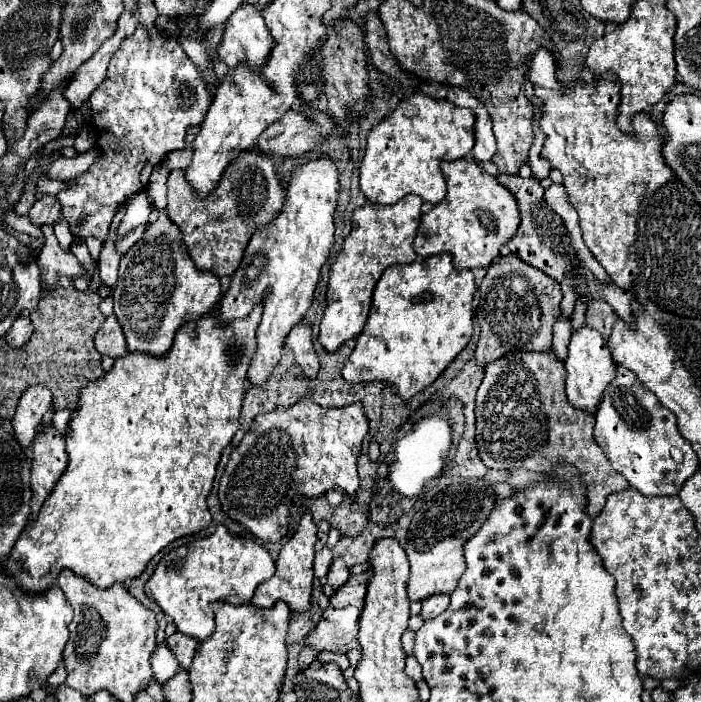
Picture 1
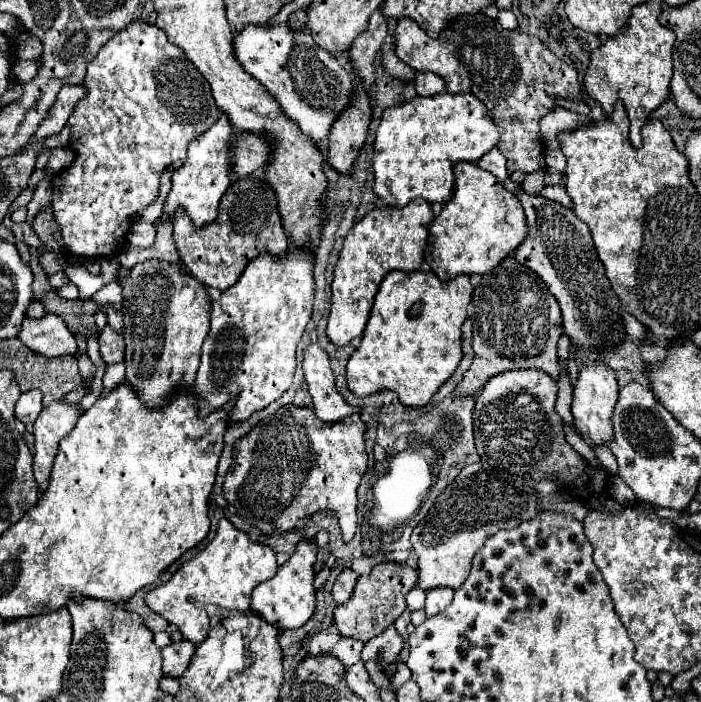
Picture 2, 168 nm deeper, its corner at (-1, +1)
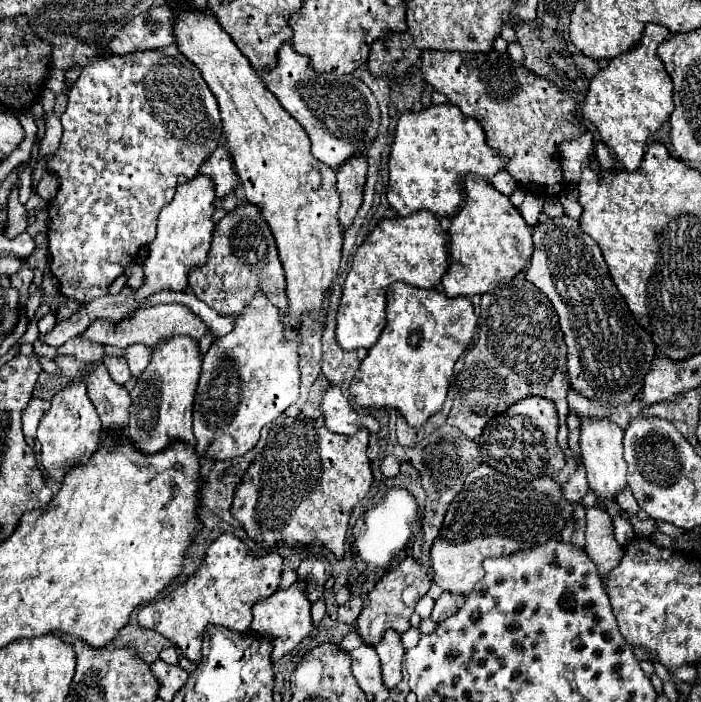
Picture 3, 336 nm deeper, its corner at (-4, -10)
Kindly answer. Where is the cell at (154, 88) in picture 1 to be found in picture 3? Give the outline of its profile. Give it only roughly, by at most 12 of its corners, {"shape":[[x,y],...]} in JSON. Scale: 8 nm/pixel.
{"shape":[[175,44],[99,56],[61,114],[61,294],[107,294],[219,146]]}

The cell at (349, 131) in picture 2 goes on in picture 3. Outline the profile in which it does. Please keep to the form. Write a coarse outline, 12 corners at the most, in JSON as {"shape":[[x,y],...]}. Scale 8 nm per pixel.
{"shape":[[365,156],[337,168],[339,222],[353,224],[361,206]]}

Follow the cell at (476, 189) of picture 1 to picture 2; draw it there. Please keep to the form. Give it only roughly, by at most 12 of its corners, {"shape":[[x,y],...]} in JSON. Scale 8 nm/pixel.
{"shape":[[476,163],[430,227],[440,281],[490,273],[528,235],[520,201]]}

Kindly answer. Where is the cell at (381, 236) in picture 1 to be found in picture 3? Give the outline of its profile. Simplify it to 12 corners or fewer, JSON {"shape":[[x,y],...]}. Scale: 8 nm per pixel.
{"shape":[[431,212],[381,220],[337,310],[343,350],[371,348],[393,282],[435,288],[449,236]]}

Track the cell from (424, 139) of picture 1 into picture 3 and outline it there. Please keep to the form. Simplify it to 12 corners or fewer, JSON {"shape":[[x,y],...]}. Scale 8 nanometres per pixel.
{"shape":[[455,104],[403,112],[387,202],[453,218],[507,164]]}

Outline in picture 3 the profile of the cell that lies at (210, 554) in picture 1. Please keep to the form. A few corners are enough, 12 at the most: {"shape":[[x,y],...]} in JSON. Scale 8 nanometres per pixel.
{"shape":[[235,534],[201,568],[145,604],[139,624],[189,660],[209,624],[249,630],[251,606],[279,588],[283,558]]}

